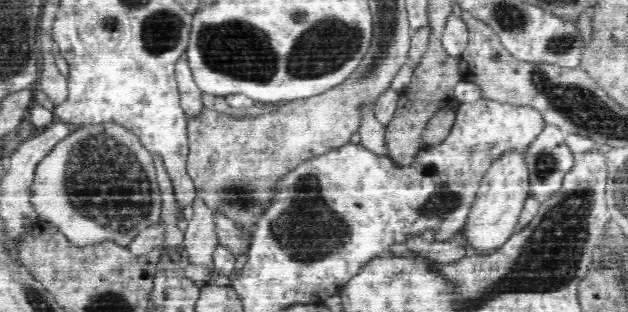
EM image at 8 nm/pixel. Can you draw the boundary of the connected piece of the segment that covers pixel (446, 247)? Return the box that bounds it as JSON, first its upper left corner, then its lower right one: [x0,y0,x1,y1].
[405,236,470,263]

